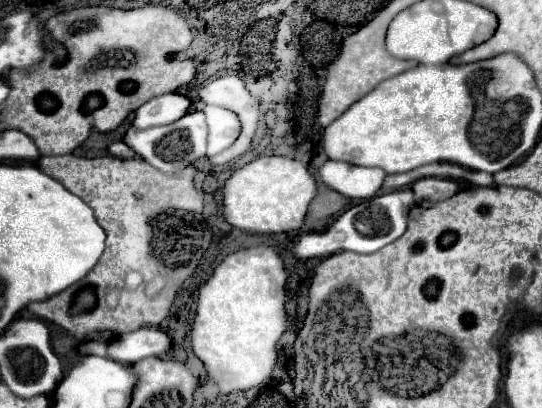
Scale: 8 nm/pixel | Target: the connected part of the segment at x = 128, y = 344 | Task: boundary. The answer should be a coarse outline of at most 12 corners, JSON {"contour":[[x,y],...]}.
{"contour":[[160,328],[122,334],[108,356],[134,364],[168,354],[172,338]]}

